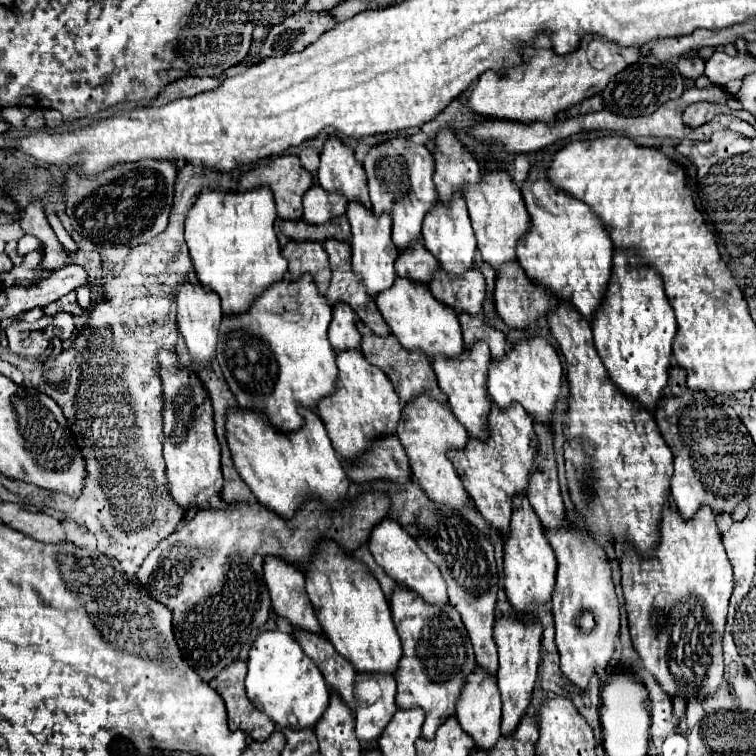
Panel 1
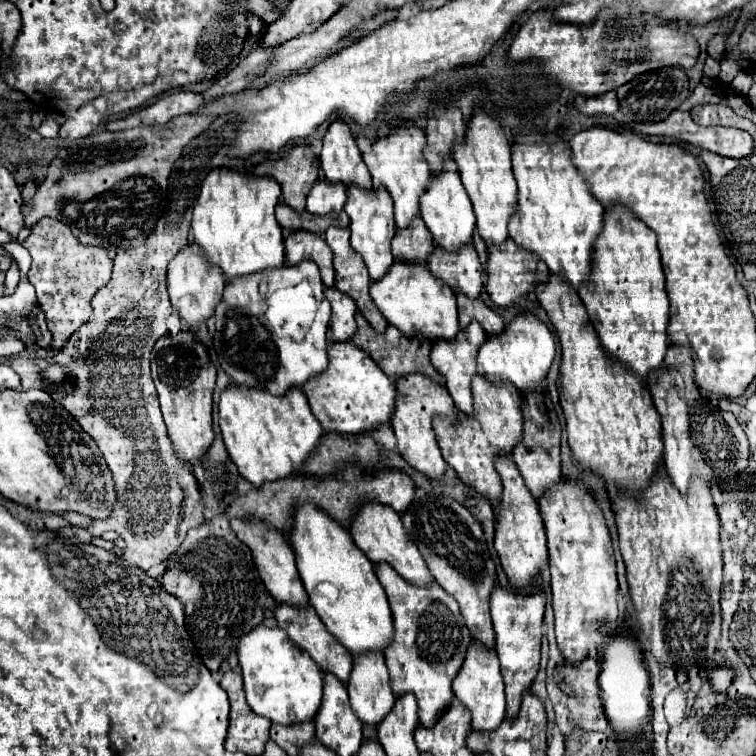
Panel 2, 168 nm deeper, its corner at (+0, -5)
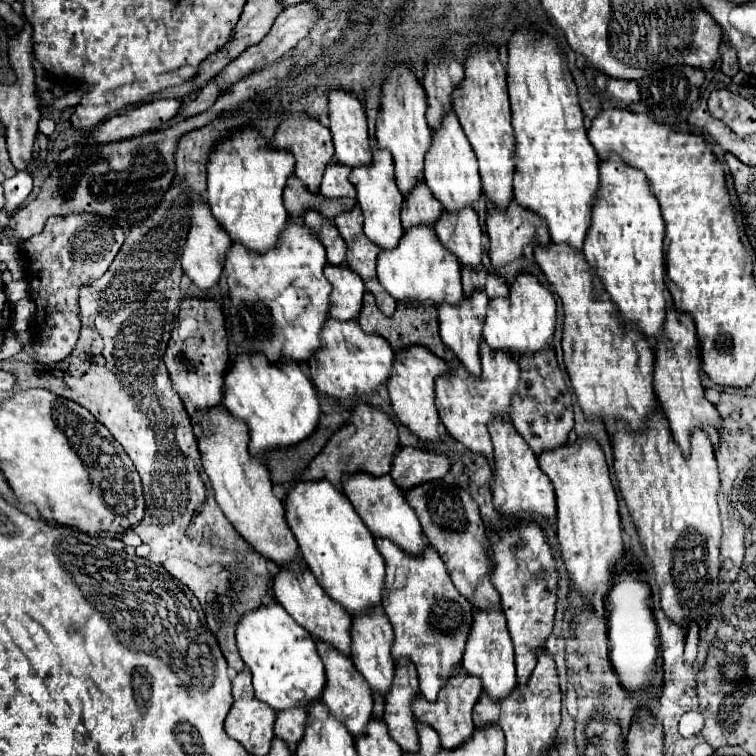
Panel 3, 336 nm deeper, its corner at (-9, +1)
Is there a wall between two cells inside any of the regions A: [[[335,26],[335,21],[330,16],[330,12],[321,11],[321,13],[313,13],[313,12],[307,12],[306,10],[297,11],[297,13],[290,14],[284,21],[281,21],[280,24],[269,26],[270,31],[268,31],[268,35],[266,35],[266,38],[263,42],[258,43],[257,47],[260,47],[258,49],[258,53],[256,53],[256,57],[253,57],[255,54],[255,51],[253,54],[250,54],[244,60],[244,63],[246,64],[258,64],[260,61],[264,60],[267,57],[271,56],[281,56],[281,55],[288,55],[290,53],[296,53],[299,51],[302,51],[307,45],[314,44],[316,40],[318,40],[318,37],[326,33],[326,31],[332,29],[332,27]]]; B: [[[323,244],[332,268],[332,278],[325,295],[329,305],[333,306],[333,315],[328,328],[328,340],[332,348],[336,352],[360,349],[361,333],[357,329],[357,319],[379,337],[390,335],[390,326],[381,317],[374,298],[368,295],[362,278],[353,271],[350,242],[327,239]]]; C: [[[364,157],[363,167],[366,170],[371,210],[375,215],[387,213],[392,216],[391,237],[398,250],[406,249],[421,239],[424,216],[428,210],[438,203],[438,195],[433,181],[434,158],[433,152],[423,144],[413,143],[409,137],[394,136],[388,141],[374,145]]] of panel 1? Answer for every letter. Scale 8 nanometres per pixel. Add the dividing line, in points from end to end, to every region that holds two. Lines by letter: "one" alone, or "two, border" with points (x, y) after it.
A: one
B: two, border (333, 306), (338, 301), (343, 301), (351, 308), (357, 318)
C: one

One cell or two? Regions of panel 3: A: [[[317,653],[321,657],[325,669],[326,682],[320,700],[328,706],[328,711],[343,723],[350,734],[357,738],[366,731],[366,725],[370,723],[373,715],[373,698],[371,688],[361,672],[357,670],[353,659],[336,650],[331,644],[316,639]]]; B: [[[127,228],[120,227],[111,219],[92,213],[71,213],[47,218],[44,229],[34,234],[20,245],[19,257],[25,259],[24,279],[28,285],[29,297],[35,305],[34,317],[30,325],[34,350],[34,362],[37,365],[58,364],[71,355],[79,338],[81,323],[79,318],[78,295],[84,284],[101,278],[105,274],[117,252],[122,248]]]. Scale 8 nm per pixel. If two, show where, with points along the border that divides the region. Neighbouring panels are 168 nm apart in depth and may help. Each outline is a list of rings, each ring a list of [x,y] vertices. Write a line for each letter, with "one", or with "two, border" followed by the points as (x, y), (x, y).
A: one
B: one

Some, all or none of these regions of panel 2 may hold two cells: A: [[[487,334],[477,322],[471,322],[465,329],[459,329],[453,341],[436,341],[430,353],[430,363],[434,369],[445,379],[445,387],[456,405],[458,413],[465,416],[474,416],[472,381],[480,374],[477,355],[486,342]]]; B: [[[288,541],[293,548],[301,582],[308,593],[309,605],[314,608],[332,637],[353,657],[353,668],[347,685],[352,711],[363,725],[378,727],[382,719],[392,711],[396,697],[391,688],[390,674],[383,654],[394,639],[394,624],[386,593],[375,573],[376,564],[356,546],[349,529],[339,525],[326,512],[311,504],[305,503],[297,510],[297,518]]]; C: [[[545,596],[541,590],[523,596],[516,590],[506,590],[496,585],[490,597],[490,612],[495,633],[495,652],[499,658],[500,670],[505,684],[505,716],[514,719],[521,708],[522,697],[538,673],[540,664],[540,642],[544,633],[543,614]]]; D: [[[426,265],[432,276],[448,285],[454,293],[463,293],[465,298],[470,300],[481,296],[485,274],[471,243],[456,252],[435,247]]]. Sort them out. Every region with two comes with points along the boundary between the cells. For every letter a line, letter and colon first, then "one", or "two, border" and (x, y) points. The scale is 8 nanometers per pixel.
A: one
B: two, border (382, 653), (379, 651), (360, 653), (353, 657)
C: one
D: one

